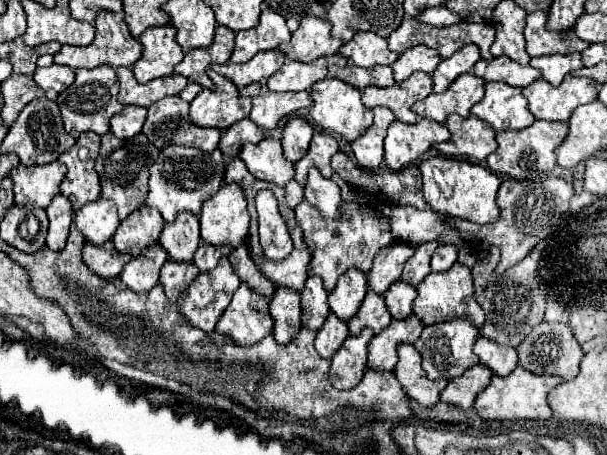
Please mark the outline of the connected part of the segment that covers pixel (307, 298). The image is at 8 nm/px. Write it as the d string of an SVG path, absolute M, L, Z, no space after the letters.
M309 277L303 291L301 291L301 321L307 329L319 331L321 325L325 323L329 315L329 305L327 305L327 291L323 287L323 281L319 277Z

